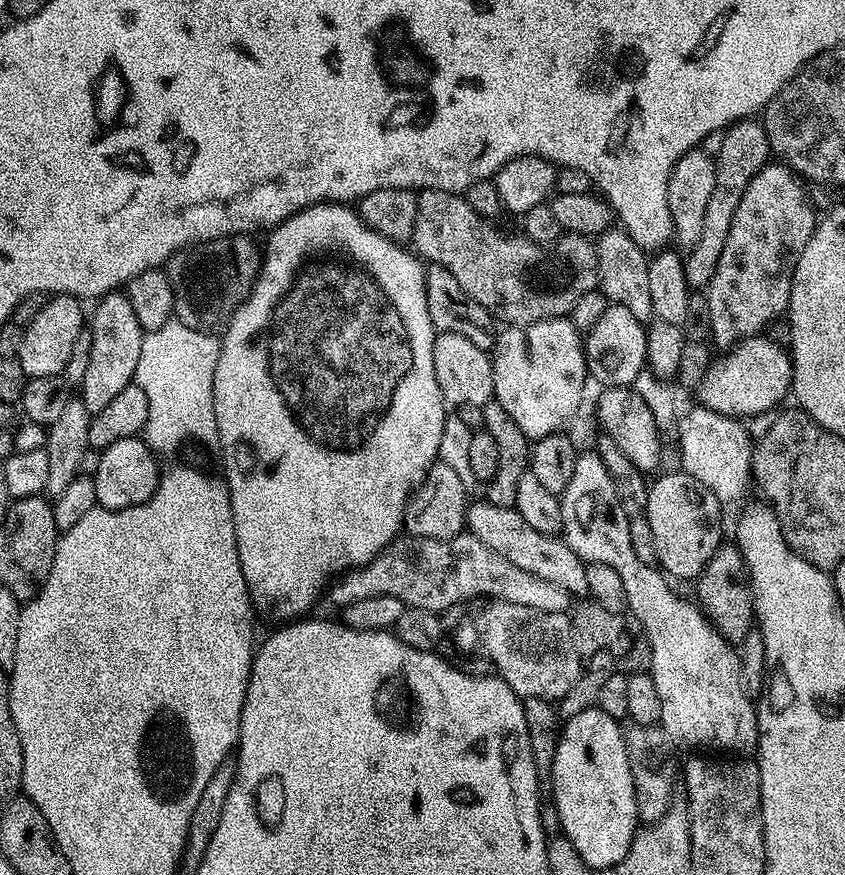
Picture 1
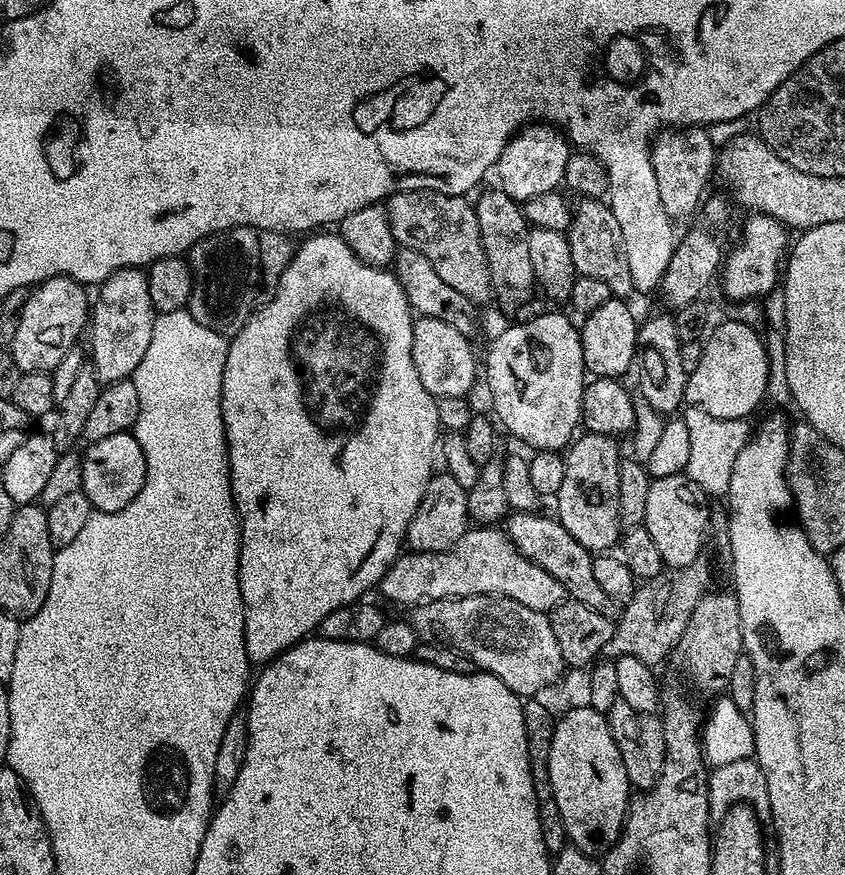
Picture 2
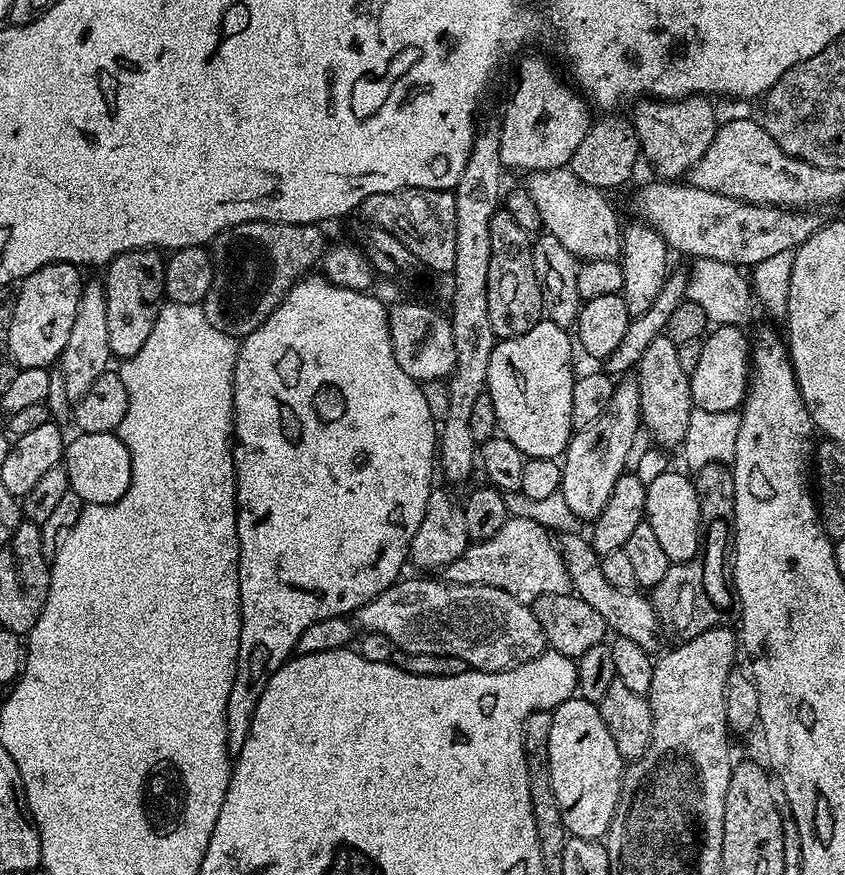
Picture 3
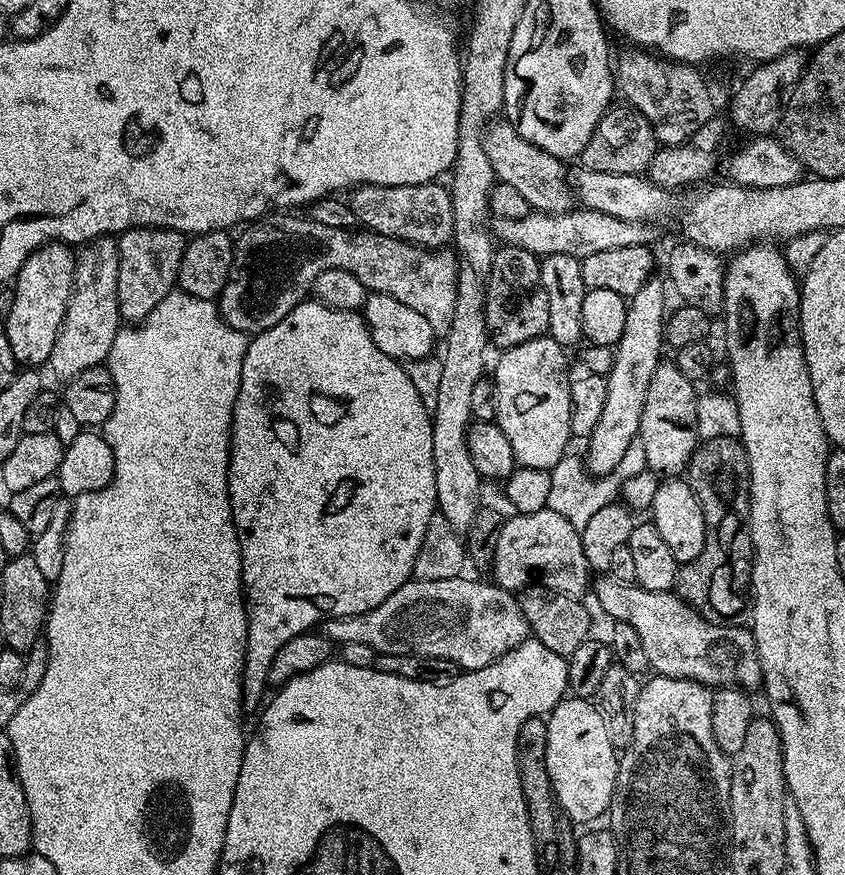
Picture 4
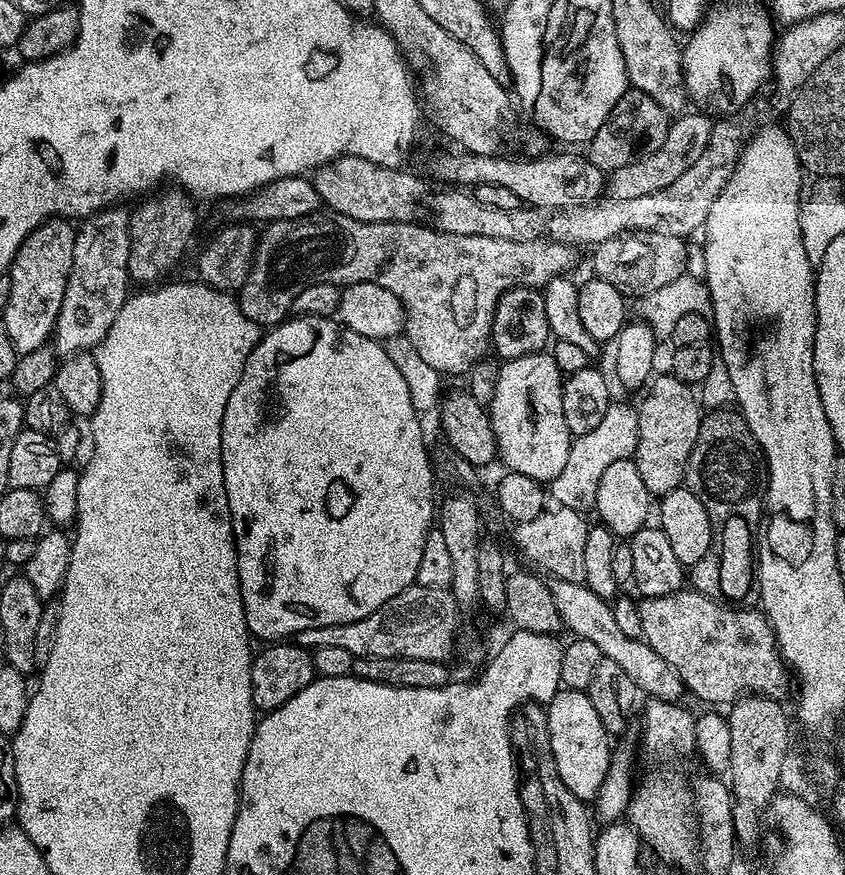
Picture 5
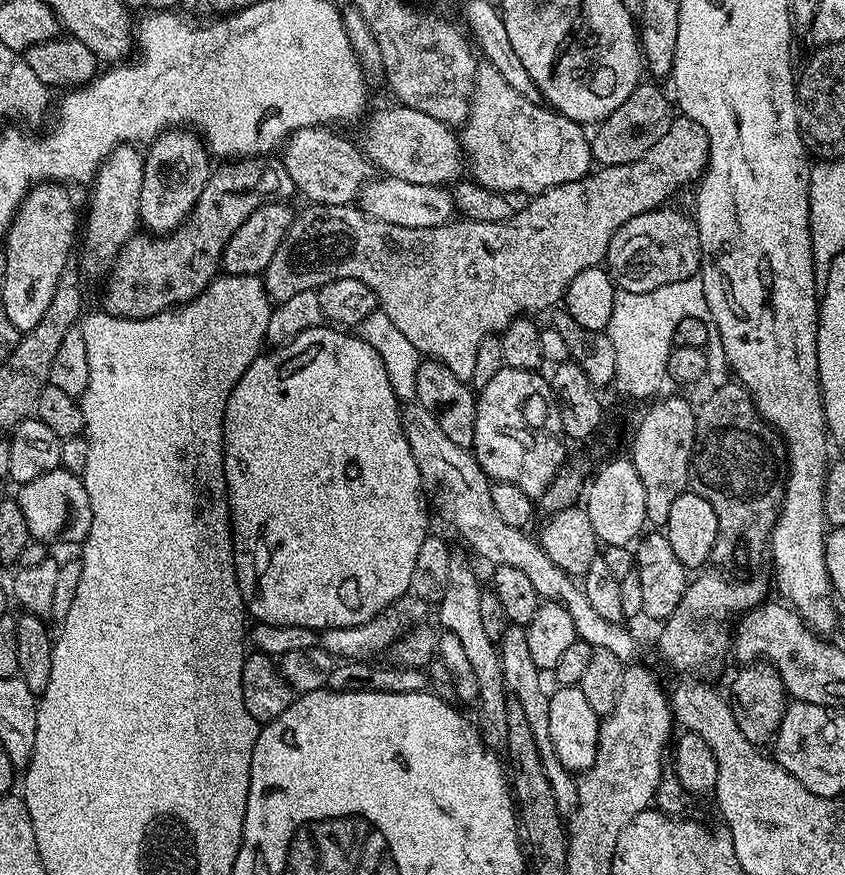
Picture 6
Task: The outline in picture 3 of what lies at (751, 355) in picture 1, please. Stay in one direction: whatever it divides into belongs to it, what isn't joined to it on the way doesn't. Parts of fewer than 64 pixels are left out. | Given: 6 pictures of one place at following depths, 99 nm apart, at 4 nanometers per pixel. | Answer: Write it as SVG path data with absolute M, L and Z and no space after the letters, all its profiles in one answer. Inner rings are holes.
M717 325L702 342L702 355L698 358L698 365L689 375L691 382L691 398L693 405L710 413L721 413L739 409L743 405L744 397L750 383L750 340L745 337L741 327Z

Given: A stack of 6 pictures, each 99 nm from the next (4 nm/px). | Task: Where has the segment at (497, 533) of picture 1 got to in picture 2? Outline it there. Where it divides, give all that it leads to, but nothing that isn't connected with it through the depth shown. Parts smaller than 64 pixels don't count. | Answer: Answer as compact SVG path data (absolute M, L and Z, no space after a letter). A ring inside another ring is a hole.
M512 512L507 517L506 531L516 549L526 558L530 558L530 562L542 566L542 570L546 570L550 578L558 578L571 599L598 610L603 616L612 616L613 600L608 597L606 590L602 590L602 586L598 586L598 582L594 582L593 553L582 546L582 542L578 542L574 534L570 534L570 530L566 530L566 526L562 526L555 515L540 515L536 512Z

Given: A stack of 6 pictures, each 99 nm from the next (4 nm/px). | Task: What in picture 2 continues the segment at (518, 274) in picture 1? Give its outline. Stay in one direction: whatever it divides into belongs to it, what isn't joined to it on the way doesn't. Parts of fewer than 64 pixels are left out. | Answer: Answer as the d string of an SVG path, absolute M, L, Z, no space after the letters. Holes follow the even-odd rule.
M415 188L409 192L395 192L393 196L387 197L386 211L390 228L399 247L418 250L418 254L426 254L426 258L430 258L430 262L434 266L434 271L446 283L454 286L454 290L458 290L458 294L466 294L466 298L470 298L473 304L483 306L487 300L493 299L494 281L488 269L482 238L478 230L478 218L471 199L442 194L429 188Z

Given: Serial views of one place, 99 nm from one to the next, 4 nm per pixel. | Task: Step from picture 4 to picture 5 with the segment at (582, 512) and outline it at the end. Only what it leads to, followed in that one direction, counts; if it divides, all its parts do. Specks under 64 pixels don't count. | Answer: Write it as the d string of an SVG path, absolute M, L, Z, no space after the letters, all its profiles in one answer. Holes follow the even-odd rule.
M613 402L608 405L606 415L597 425L597 429L590 430L589 434L575 437L572 441L569 457L566 458L565 469L558 474L556 479L549 485L549 493L559 507L586 512L594 506L598 484L604 470L622 459L631 459L637 448L638 438L638 416L637 409L626 404Z

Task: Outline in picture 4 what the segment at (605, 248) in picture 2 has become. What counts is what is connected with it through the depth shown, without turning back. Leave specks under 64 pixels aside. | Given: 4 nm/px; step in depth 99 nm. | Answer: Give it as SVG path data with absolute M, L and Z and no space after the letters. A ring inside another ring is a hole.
M515 123L489 124L484 132L486 154L490 154L490 164L494 166L497 181L506 186L514 186L522 193L526 202L530 202L533 210L538 212L570 212L574 207L574 189L569 177L564 176L565 161L546 154L546 150L538 150L522 134L518 134Z

